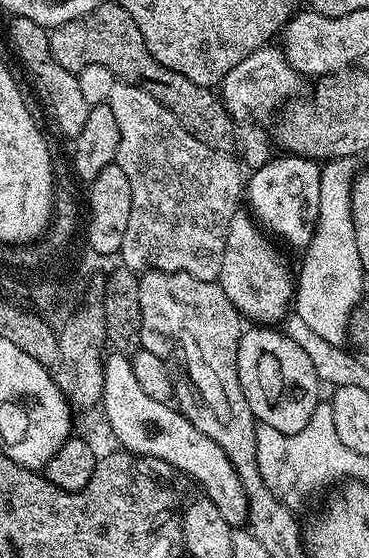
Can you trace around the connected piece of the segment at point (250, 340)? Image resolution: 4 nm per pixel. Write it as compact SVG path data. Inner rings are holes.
M269 325L253 326L257 327L246 328L242 332L236 353L236 367L244 399L260 424L267 424L288 436L299 433L311 421L321 402L322 382L309 356L294 339Z

